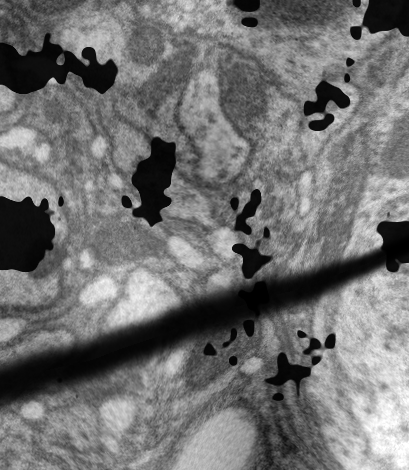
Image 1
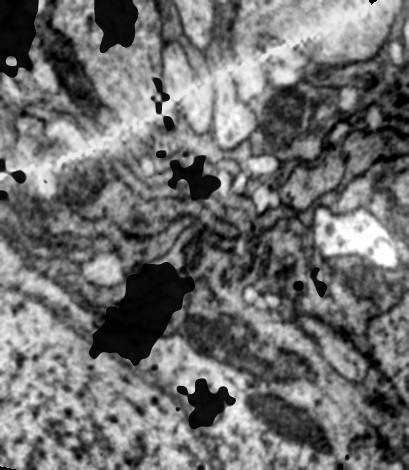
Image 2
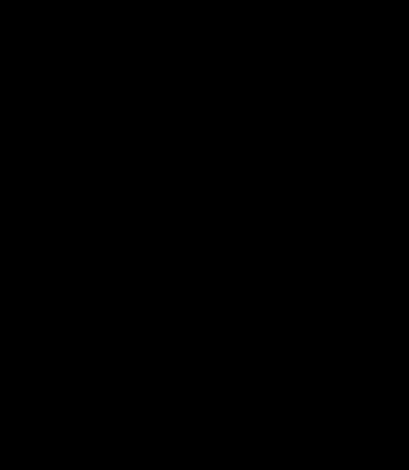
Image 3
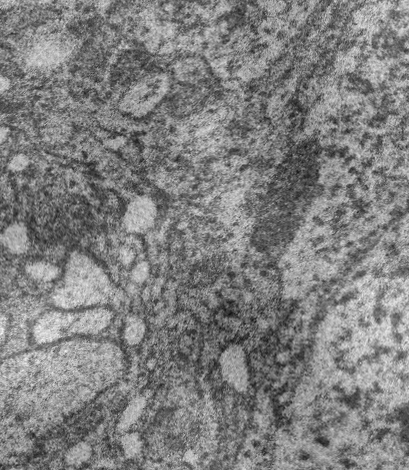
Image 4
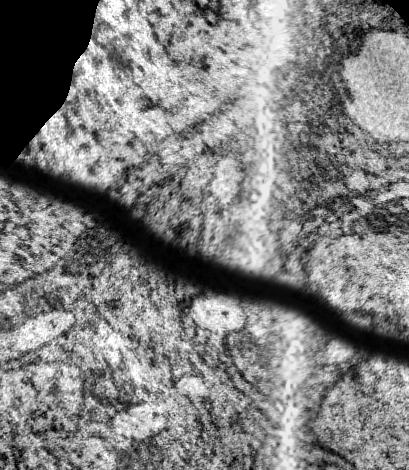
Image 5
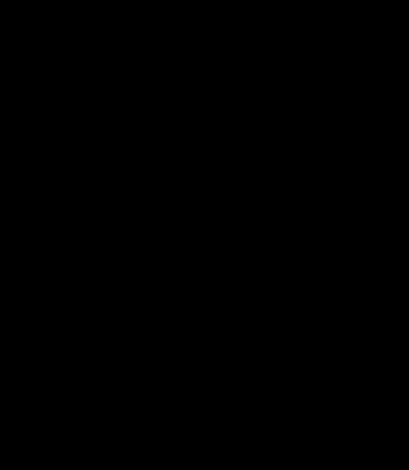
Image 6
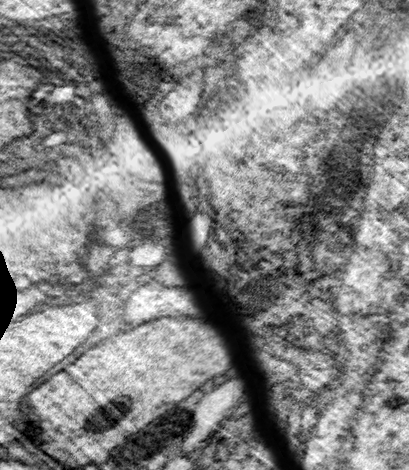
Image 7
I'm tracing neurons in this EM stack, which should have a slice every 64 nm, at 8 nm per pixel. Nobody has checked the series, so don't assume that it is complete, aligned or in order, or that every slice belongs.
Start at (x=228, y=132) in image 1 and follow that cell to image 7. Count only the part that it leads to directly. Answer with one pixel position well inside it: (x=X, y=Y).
(x=188, y=97)

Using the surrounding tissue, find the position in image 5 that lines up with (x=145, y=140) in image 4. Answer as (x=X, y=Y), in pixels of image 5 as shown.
(x=162, y=372)

